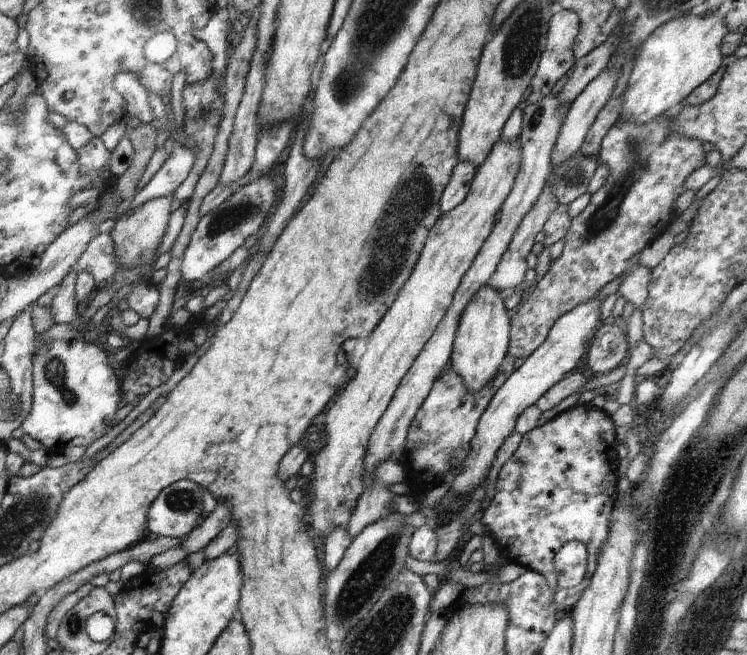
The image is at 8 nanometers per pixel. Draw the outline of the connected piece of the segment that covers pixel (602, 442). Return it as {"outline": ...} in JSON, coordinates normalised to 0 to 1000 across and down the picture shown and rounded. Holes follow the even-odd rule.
{"outline":[[[771,617],[747,637],[714,653],[696,666],[692,687],[672,711],[667,736],[664,736],[663,757],[656,773],[647,779],[645,800],[653,806],[653,814],[680,860],[696,861],[705,872],[722,875],[740,902],[740,922],[744,933],[759,933],[762,937],[776,918],[783,899],[787,899],[793,878],[801,866],[805,838],[815,818],[818,783],[827,757],[829,699],[825,684],[826,664],[817,632],[801,626],[790,617]],[[772,826],[786,838],[787,875],[775,895],[766,899],[748,898],[742,875],[740,856],[750,837],[760,827]]]}

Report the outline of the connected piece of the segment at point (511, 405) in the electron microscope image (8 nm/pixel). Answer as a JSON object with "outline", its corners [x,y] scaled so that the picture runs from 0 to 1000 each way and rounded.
{"outline":[[[802,446],[787,461],[774,464],[767,473],[747,487],[735,505],[731,519],[664,597],[640,643],[637,663],[629,673],[629,690],[620,702],[618,715],[616,715],[602,748],[617,756],[649,736],[664,699],[664,690],[675,678],[675,672],[688,661],[689,647],[696,632],[708,620],[716,618],[739,589],[743,589],[752,577],[758,576],[760,568],[766,568],[774,559],[776,547],[786,540],[790,525],[807,492],[803,487],[807,458],[803,458],[801,450]]]}

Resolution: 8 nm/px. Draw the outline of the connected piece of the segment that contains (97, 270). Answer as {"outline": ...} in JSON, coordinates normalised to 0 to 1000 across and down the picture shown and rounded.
{"outline":[[[146,356],[129,359],[94,412],[102,421],[104,415],[120,415],[131,435],[147,427],[157,414],[155,382]]]}

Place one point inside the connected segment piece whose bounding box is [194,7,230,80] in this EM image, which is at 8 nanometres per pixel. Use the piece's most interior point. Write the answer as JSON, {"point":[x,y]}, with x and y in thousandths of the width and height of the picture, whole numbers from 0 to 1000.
{"point":[286,52]}

